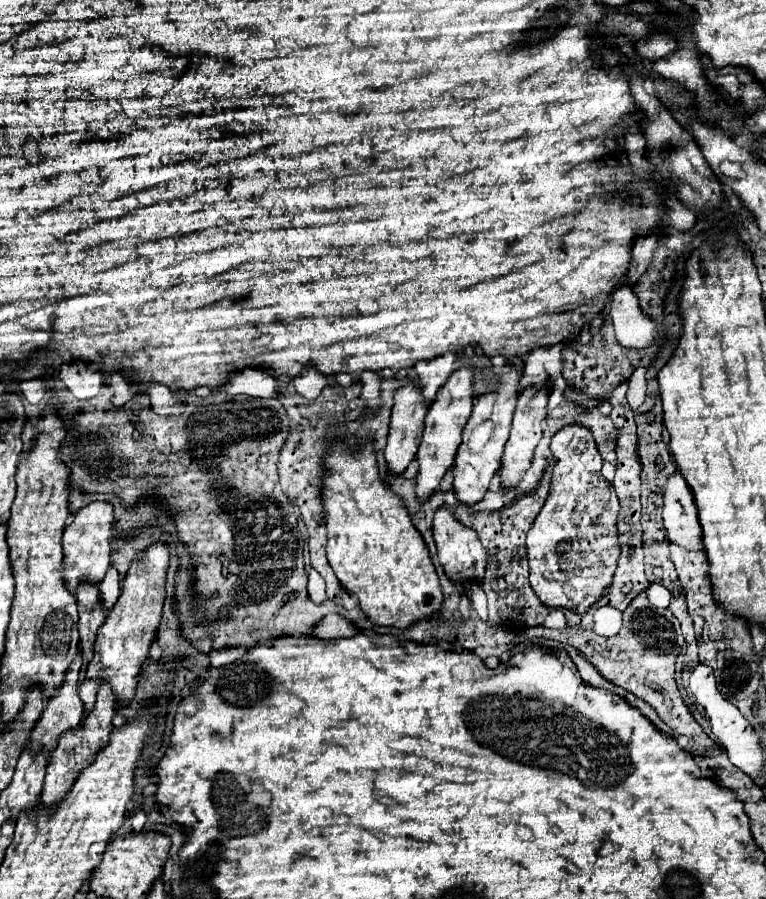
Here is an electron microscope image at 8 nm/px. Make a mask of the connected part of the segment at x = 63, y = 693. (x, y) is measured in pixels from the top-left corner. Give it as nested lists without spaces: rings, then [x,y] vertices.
[[[78,654],[66,674],[62,688],[58,688],[58,694],[46,702],[42,718],[36,722],[30,736],[32,754],[42,752],[42,748],[46,754],[50,754],[54,750],[54,744],[58,744],[58,736],[62,736],[62,732],[78,728],[84,716],[84,704],[78,696],[80,666],[82,666],[82,656]]]

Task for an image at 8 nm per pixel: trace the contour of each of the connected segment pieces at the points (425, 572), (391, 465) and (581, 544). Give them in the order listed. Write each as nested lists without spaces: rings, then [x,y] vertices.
[[[334,442],[330,454],[326,456],[326,468],[330,468],[324,476],[324,508],[326,508],[326,528],[328,528],[328,562],[340,580],[342,588],[354,596],[358,596],[360,610],[366,618],[378,626],[394,626],[408,628],[412,622],[430,618],[434,612],[442,608],[444,596],[440,590],[440,582],[436,570],[432,566],[428,548],[420,536],[420,532],[412,526],[408,518],[408,510],[400,496],[396,496],[382,480],[374,456],[374,446],[368,442],[358,452],[352,452],[344,442]]]
[[[406,384],[404,388],[396,390],[388,446],[384,450],[388,472],[392,476],[404,474],[408,464],[414,460],[418,444],[422,440],[426,412],[428,408],[424,404],[420,388]]]
[[[564,426],[554,434],[550,448],[556,462],[550,494],[526,538],[530,586],[544,606],[568,608],[582,616],[612,584],[620,558],[616,530],[620,504],[612,484],[600,474],[602,458],[584,426]]]

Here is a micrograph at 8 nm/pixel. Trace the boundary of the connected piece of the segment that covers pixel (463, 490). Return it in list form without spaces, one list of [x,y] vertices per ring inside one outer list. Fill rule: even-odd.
[[[512,366],[510,372],[498,378],[494,392],[478,396],[474,400],[472,416],[464,428],[464,440],[458,448],[456,464],[454,464],[454,494],[456,494],[456,500],[462,504],[472,506],[480,502],[490,486],[492,476],[500,468],[504,444],[510,436],[510,422],[512,422],[512,412],[516,408],[516,400],[518,400],[520,378],[522,374],[518,374],[518,370]]]

